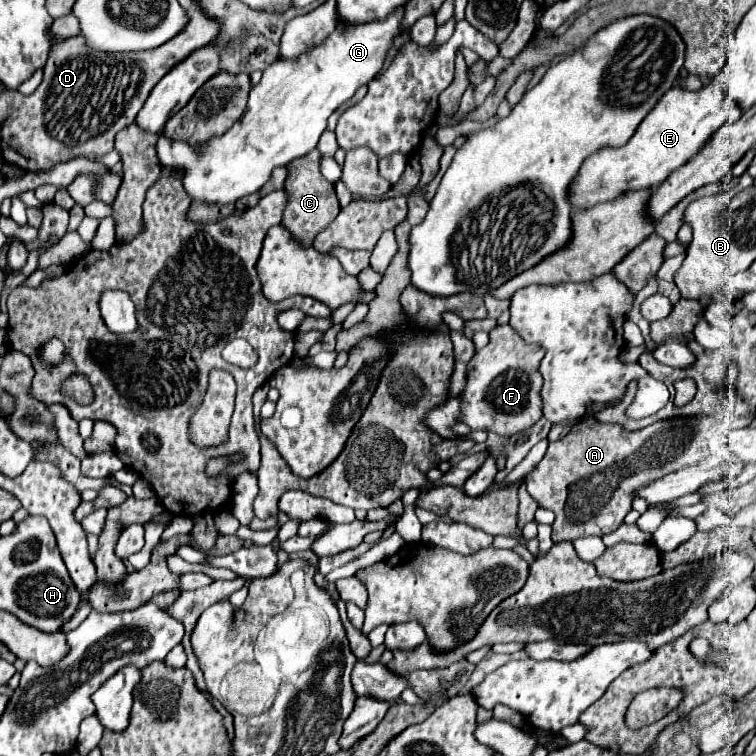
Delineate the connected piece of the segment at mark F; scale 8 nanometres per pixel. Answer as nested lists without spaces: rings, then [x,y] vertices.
[[[497,325],[489,331],[489,343],[475,351],[471,365],[467,365],[467,385],[461,397],[461,423],[471,429],[493,431],[509,437],[535,425],[543,417],[539,363],[543,349],[525,343],[511,325]]]

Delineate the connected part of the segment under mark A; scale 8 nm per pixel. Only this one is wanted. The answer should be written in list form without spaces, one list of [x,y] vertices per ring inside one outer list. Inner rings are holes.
[[[703,415],[703,417],[673,417],[659,423],[653,423],[649,427],[637,429],[637,431],[625,431],[619,425],[607,425],[597,421],[585,421],[571,433],[567,433],[563,439],[549,443],[549,449],[537,469],[533,469],[525,477],[525,487],[529,495],[539,501],[541,507],[551,509],[555,513],[553,523],[553,541],[573,541],[577,537],[597,535],[603,537],[605,533],[615,531],[623,517],[631,511],[631,503],[635,499],[635,489],[641,489],[647,485],[647,481],[655,481],[659,477],[665,477],[667,473],[679,471],[683,467],[695,465],[707,457],[707,441],[715,433],[717,425],[721,421],[721,415]],[[597,521],[605,521],[605,525],[597,525]]]

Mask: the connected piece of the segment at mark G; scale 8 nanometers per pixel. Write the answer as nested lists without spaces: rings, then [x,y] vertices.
[[[399,7],[399,9],[395,9],[395,13],[391,13],[391,17],[383,19],[383,21],[367,21],[367,23],[355,23],[355,25],[341,23],[331,33],[331,37],[327,37],[315,49],[301,53],[297,59],[279,57],[275,63],[271,63],[263,71],[261,81],[249,93],[249,103],[247,103],[243,117],[225,135],[211,139],[207,145],[191,147],[185,141],[171,141],[161,133],[159,141],[155,143],[159,161],[173,163],[175,167],[187,169],[183,183],[185,183],[185,191],[193,197],[193,201],[231,203],[231,201],[237,201],[245,195],[259,191],[269,181],[271,171],[275,167],[285,167],[289,161],[303,157],[311,149],[315,149],[321,133],[327,127],[329,115],[341,103],[351,99],[361,85],[367,85],[381,71],[385,57],[393,45],[393,39],[397,35],[401,35],[403,11],[405,11],[405,7]]]

